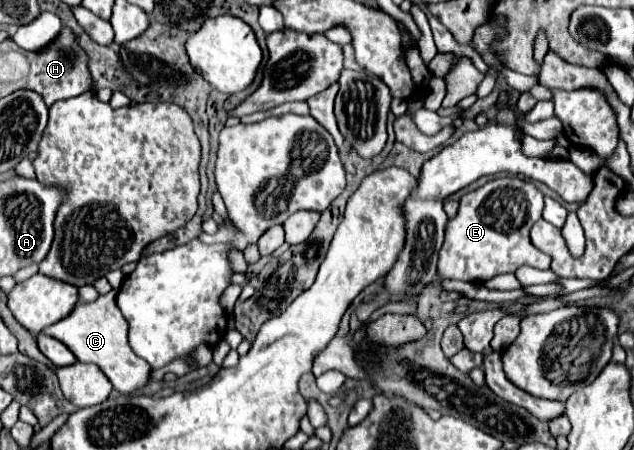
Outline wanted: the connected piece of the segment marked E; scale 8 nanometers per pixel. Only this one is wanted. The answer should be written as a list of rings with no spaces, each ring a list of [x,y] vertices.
[[[499,177],[469,191],[459,201],[457,217],[447,221],[445,243],[439,251],[439,273],[445,279],[487,281],[501,273],[515,273],[521,265],[549,269],[551,257],[541,253],[529,237],[535,221],[543,215],[543,193],[519,177]]]

